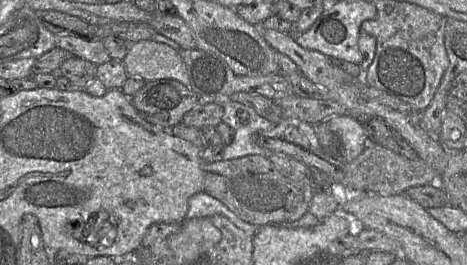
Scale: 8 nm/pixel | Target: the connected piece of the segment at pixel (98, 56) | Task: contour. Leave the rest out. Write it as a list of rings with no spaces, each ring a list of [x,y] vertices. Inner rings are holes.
[[[55,35],[55,47],[68,51],[75,57],[100,65],[112,58],[103,41],[97,38],[81,38],[70,35]]]

